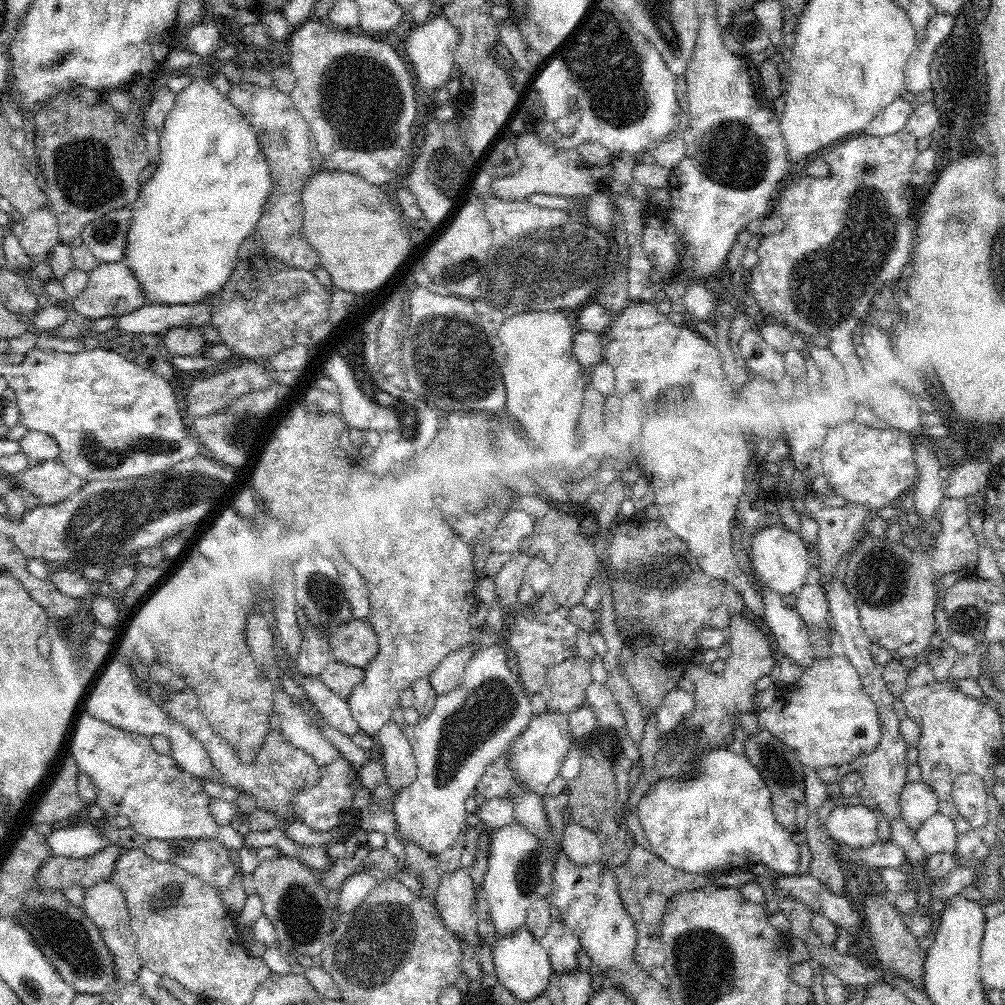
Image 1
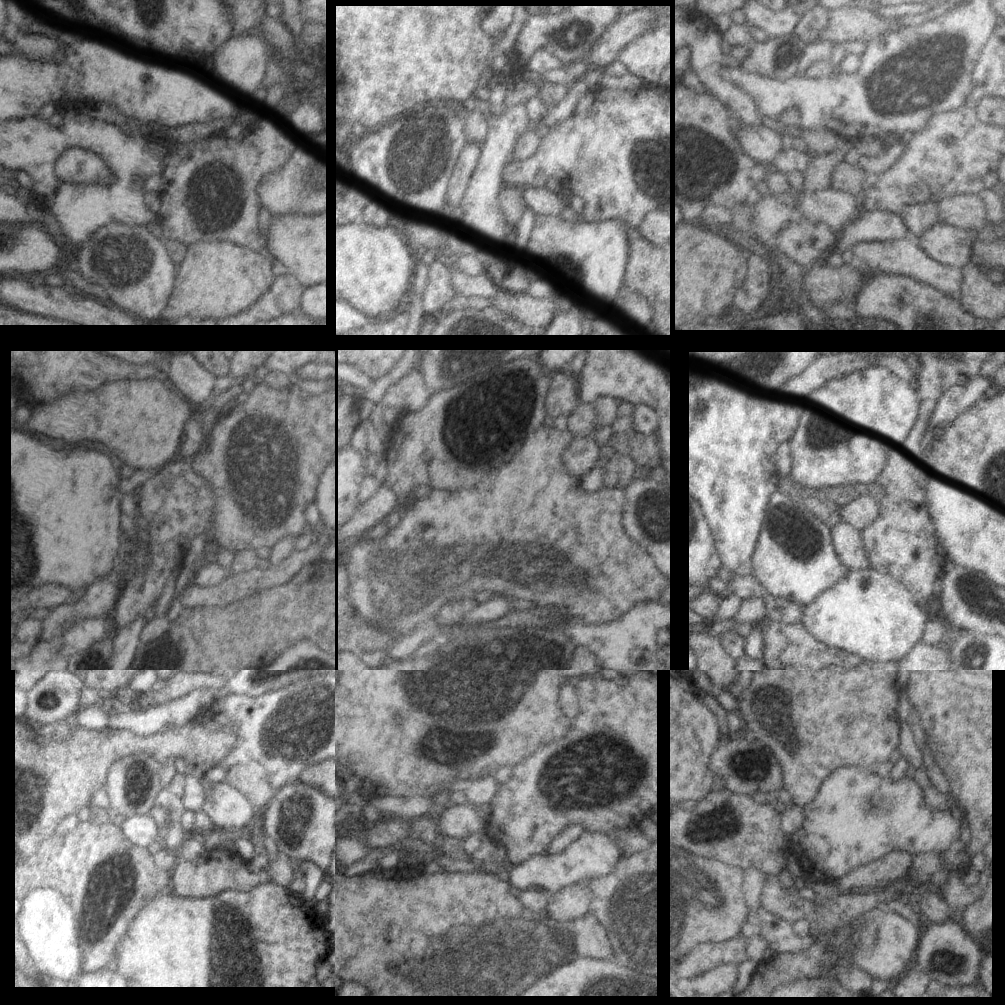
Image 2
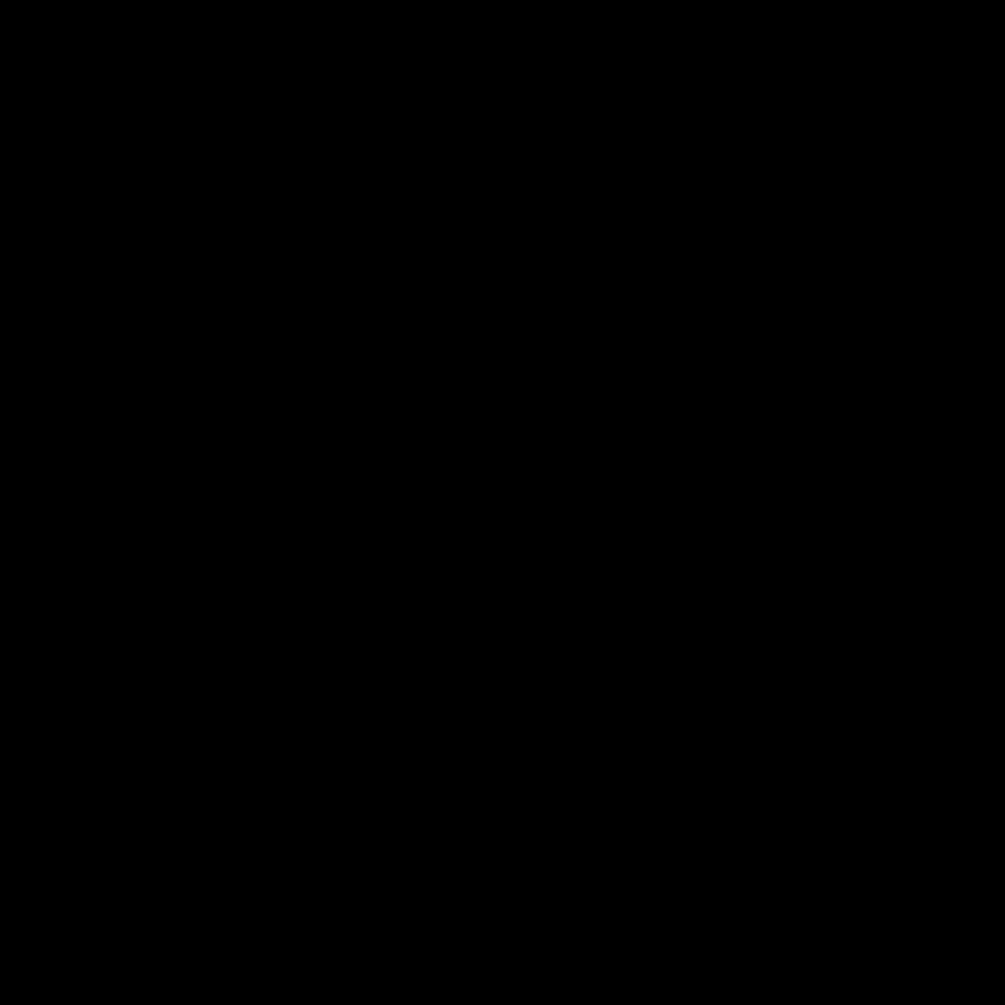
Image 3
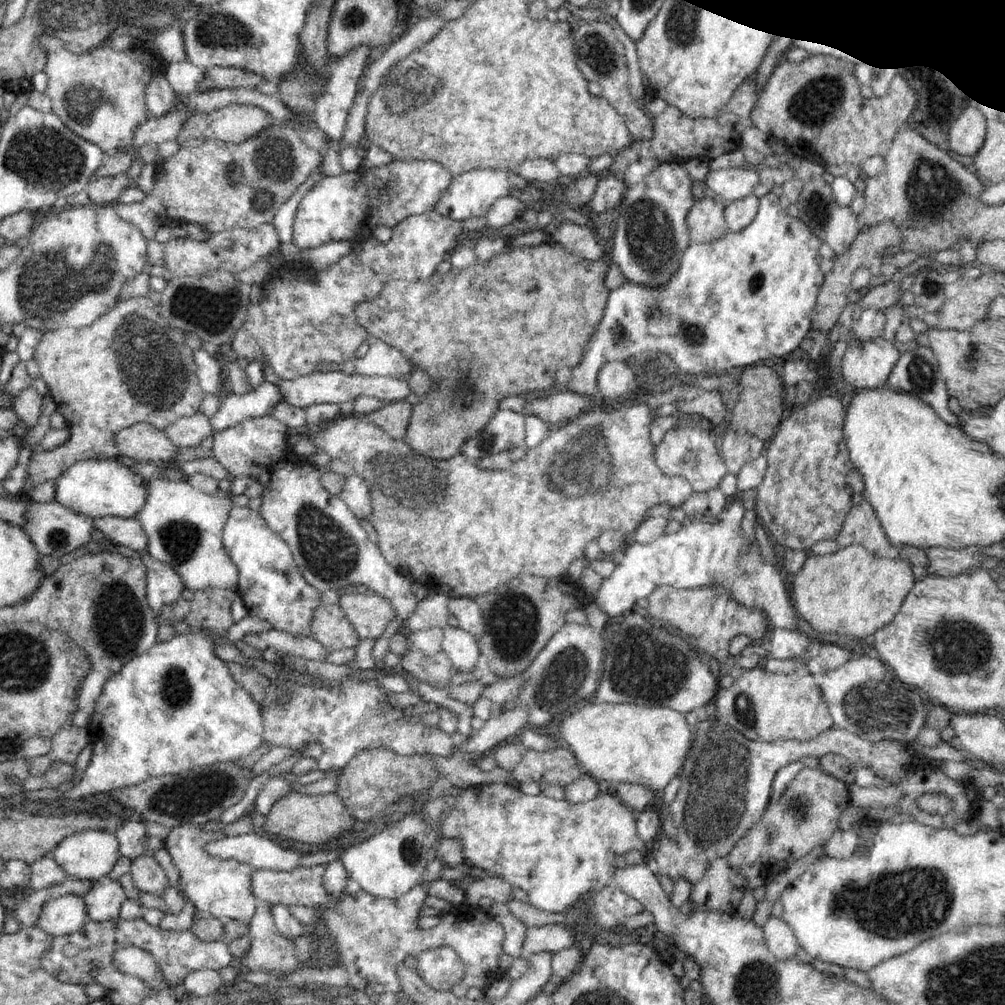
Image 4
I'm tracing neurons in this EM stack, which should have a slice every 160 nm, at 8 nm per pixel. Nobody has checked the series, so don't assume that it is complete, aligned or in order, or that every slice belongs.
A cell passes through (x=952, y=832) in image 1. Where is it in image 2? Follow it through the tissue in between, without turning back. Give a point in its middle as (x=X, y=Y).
(x=966, y=211)

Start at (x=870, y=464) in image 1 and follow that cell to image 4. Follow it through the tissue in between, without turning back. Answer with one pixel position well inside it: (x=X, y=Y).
(x=440, y=969)

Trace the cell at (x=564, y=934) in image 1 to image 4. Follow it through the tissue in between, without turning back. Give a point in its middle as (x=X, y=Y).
(x=55, y=531)

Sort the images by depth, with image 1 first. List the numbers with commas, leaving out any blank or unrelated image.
1, 4, 2

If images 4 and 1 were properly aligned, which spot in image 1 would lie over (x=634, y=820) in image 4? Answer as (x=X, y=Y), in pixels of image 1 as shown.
(x=616, y=331)

